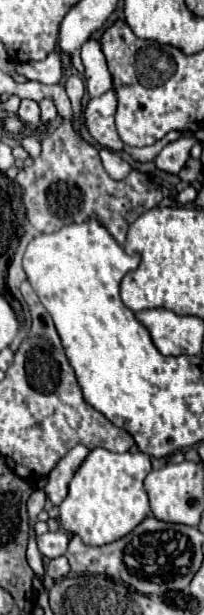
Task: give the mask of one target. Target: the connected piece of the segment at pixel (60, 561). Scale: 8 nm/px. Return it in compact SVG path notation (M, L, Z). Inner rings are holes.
M56 557L48 563L46 567L46 573L52 577L52 579L62 579L64 575L68 575L70 571L70 565L68 565L68 559L66 557Z

